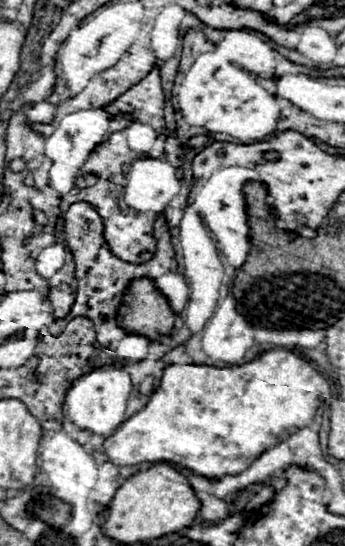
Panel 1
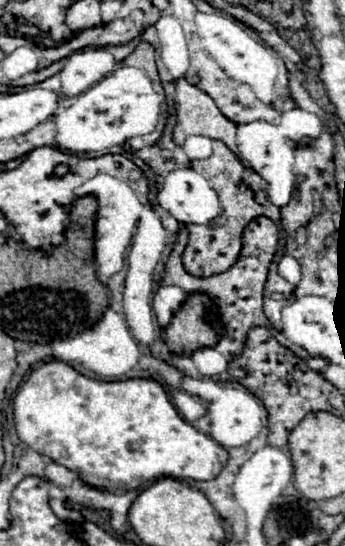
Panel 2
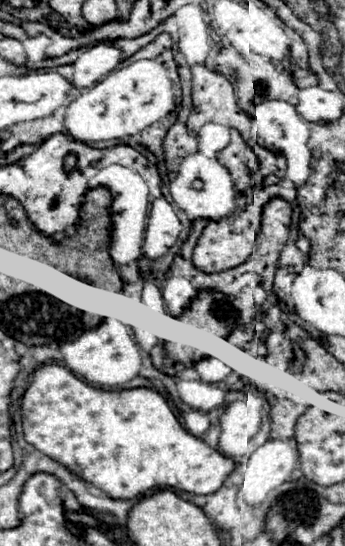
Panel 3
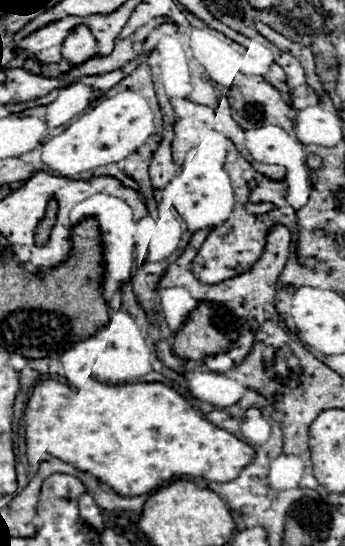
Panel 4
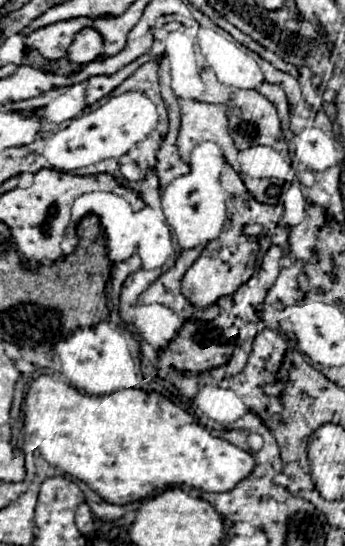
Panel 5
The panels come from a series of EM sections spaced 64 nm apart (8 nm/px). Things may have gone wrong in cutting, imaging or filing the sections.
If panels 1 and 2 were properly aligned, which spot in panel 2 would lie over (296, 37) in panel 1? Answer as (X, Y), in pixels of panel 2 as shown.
(41, 49)

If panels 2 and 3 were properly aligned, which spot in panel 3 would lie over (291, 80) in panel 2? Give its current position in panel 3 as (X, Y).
(306, 56)

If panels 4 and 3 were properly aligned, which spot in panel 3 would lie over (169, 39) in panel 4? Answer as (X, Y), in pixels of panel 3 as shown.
(191, 9)

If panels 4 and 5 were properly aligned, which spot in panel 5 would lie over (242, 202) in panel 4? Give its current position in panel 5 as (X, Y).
(233, 217)

